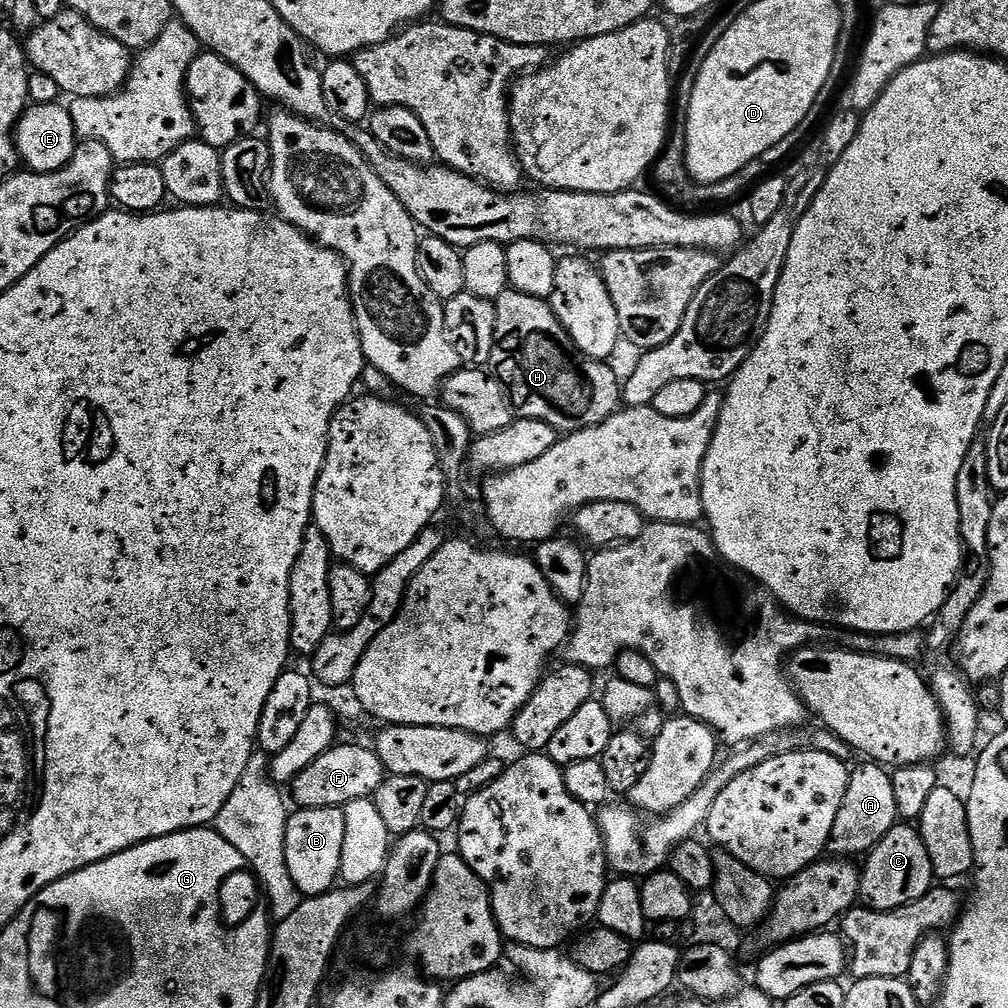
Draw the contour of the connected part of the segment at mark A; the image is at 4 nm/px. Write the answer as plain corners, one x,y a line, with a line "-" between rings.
863,763
849,771
846,798
842,798
838,818
834,818
834,830
830,830
827,851
836,858
863,857
871,852
875,844
882,842
882,838
886,838
900,820
894,799
892,772
882,764

